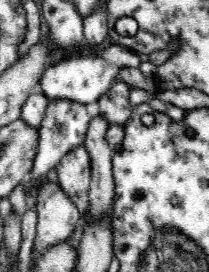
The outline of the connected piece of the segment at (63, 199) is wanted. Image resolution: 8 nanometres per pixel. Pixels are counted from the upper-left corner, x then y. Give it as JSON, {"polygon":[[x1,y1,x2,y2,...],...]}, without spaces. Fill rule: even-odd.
{"polygon":[[49,180,36,186,36,208,38,222,33,254,43,254,51,246,69,242,76,222,83,215,61,185]]}

